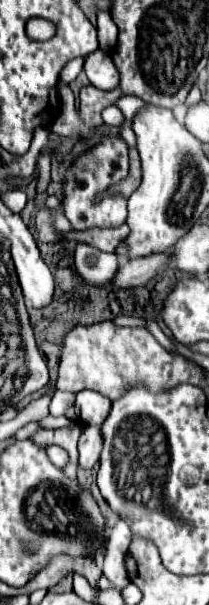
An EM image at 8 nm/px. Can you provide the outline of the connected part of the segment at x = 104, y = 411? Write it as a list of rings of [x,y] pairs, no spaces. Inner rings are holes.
[[[80,391],[76,395],[76,415],[84,425],[102,425],[108,417],[110,401],[98,391]]]

